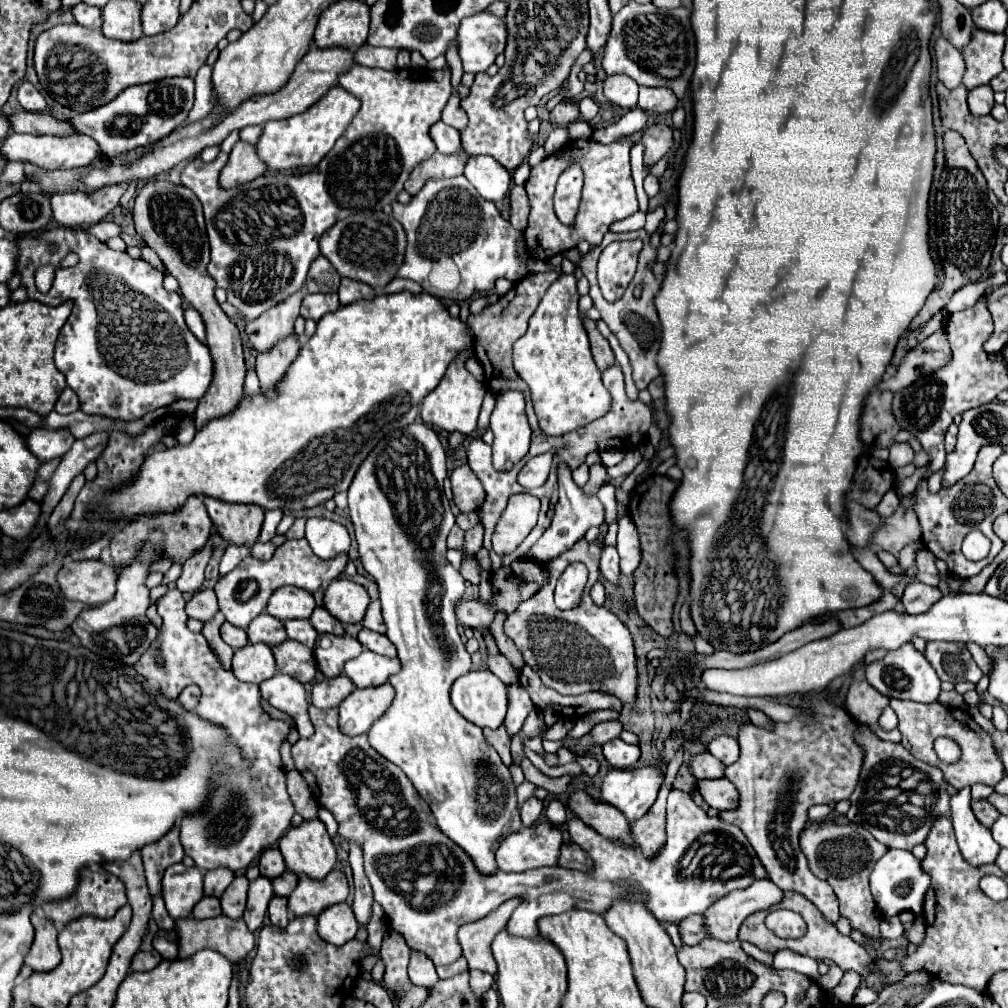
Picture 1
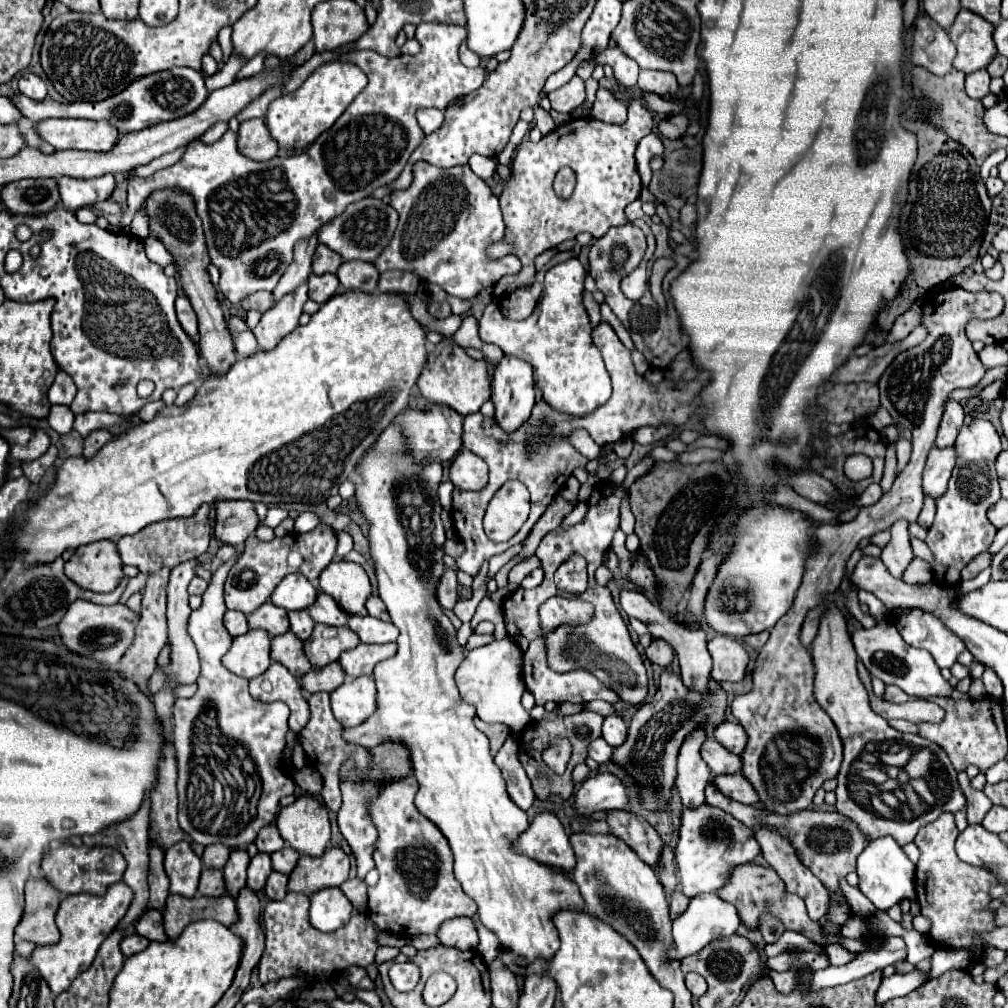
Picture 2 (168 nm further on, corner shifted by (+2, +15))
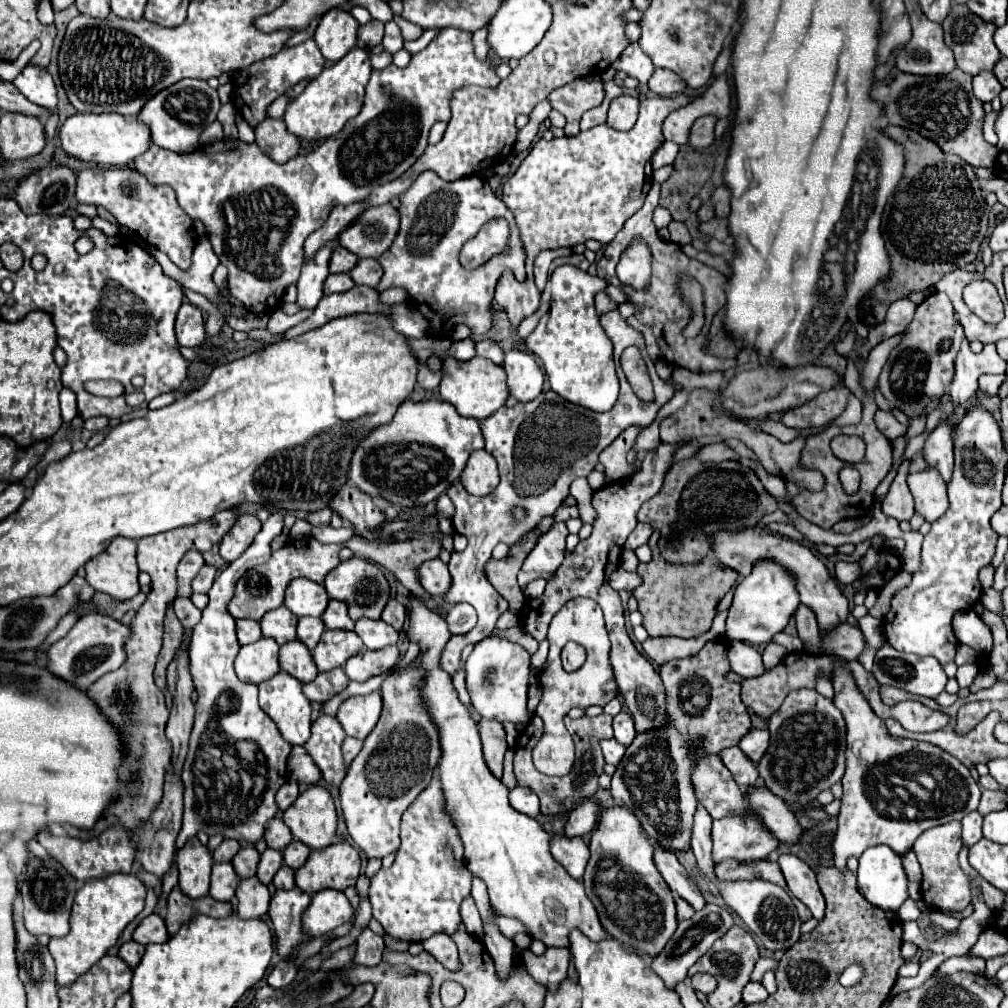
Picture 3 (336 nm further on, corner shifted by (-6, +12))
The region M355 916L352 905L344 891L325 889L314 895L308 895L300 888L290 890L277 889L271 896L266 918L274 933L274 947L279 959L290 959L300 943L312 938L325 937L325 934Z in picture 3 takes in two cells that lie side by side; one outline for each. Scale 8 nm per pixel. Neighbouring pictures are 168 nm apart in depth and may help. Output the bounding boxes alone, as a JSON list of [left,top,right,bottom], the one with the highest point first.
[[266,887,311,959],[302,889,355,939]]

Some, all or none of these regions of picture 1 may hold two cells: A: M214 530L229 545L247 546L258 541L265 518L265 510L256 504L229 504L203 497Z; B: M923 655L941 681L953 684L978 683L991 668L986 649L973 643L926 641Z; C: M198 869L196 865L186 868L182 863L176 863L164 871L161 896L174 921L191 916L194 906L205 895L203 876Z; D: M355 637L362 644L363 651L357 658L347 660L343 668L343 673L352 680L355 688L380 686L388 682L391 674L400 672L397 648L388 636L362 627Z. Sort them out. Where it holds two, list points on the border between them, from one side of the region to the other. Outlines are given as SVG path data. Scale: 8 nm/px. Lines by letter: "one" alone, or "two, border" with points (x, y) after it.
A: one
B: two, border (965, 643), (967, 651), (983, 674)
C: one
D: two, border (363, 649), (366, 648), (388, 657), (396, 657)

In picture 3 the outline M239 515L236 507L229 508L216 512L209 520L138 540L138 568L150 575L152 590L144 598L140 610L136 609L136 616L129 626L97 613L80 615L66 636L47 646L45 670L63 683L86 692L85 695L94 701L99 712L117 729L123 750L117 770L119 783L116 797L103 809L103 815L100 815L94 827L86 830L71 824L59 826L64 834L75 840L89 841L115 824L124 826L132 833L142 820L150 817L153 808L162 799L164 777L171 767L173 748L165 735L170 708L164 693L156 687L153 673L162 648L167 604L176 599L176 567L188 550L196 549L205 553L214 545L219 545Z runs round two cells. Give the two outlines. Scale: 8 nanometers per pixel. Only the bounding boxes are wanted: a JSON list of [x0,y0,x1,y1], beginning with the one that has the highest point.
[[59,507,239,841],[44,613,130,691]]

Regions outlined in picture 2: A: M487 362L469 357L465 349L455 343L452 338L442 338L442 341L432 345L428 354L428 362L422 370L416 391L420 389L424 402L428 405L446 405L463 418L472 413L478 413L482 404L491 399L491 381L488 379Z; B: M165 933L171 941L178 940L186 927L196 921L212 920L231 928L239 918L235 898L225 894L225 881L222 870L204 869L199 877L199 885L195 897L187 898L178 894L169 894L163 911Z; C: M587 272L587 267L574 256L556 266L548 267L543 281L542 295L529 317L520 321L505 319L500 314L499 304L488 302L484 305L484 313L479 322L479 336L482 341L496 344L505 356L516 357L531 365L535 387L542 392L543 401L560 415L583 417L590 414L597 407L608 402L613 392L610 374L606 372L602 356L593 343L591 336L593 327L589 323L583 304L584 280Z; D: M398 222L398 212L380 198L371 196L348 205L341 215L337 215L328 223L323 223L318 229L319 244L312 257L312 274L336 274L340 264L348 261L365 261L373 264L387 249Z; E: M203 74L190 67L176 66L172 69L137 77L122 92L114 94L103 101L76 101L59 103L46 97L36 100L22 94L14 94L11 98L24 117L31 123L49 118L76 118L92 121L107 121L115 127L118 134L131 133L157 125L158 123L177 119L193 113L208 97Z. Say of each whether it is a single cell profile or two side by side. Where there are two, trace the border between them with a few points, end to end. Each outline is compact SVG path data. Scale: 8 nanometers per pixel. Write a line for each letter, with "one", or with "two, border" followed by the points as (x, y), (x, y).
A: one
B: two, border (197, 894), (199, 893), (204, 896), (224, 894)
C: one
D: two, border (319, 243), (322, 242), (329, 246), (343, 261)
E: one

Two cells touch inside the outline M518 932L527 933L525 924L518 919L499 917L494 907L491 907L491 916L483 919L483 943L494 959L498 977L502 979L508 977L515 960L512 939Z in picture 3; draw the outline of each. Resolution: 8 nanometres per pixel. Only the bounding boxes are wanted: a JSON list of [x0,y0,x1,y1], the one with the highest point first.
[[483,907,515,979],[496,917,527,939]]

